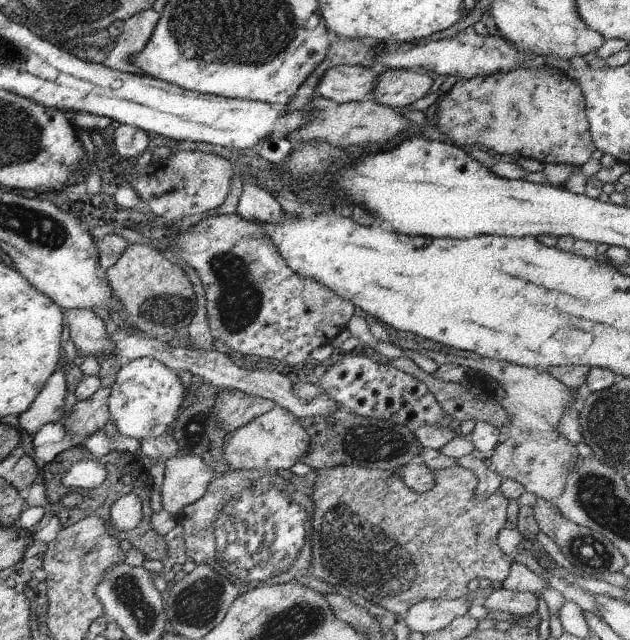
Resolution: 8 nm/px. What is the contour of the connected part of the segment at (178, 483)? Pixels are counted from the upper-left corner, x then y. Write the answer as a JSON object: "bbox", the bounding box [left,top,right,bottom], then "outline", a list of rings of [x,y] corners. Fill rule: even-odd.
{"bbox":[161,453,215,520],"outline":[[[177,453],[165,463],[161,487],[164,511],[179,520],[181,510],[197,502],[207,492],[215,476],[201,457]]]}

